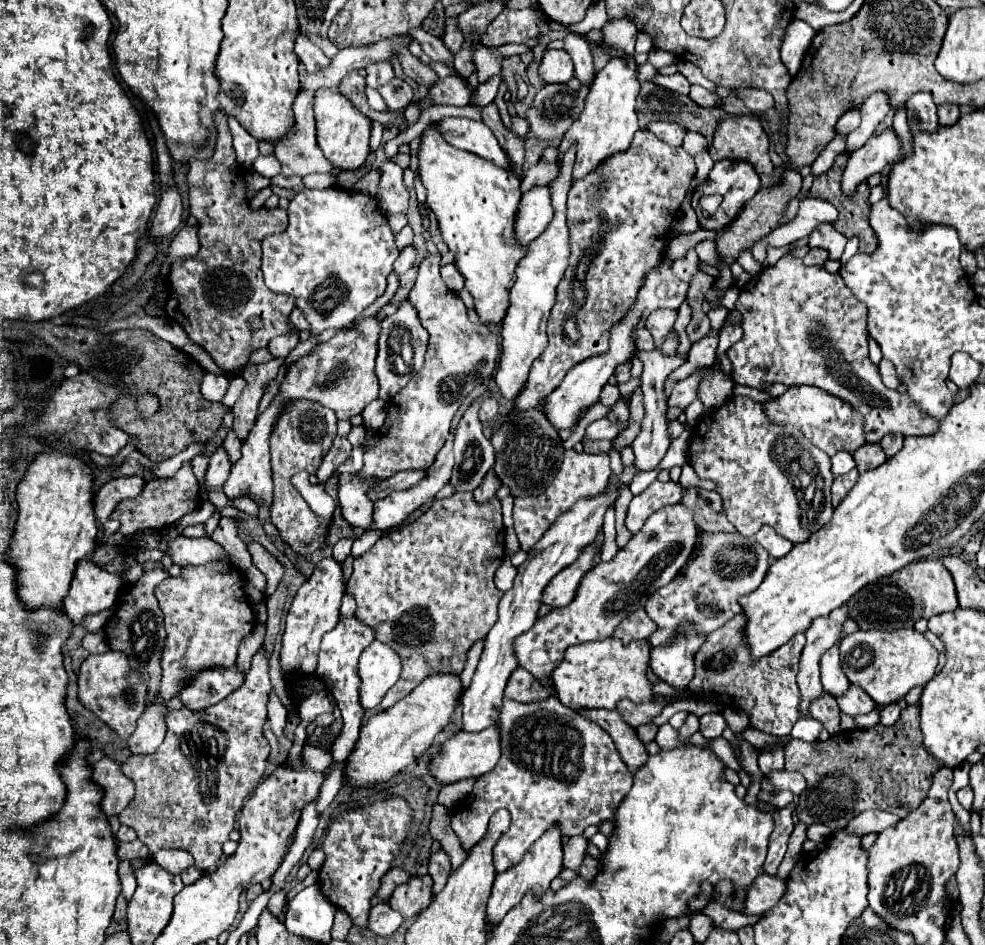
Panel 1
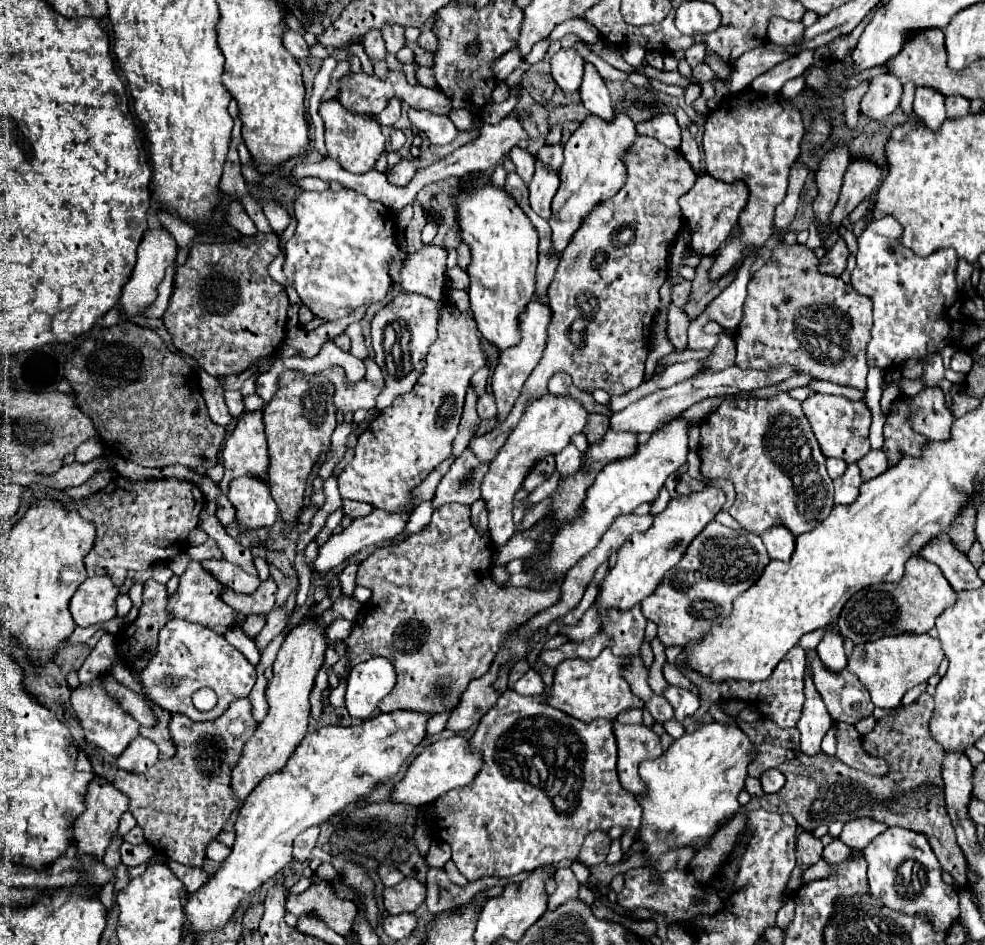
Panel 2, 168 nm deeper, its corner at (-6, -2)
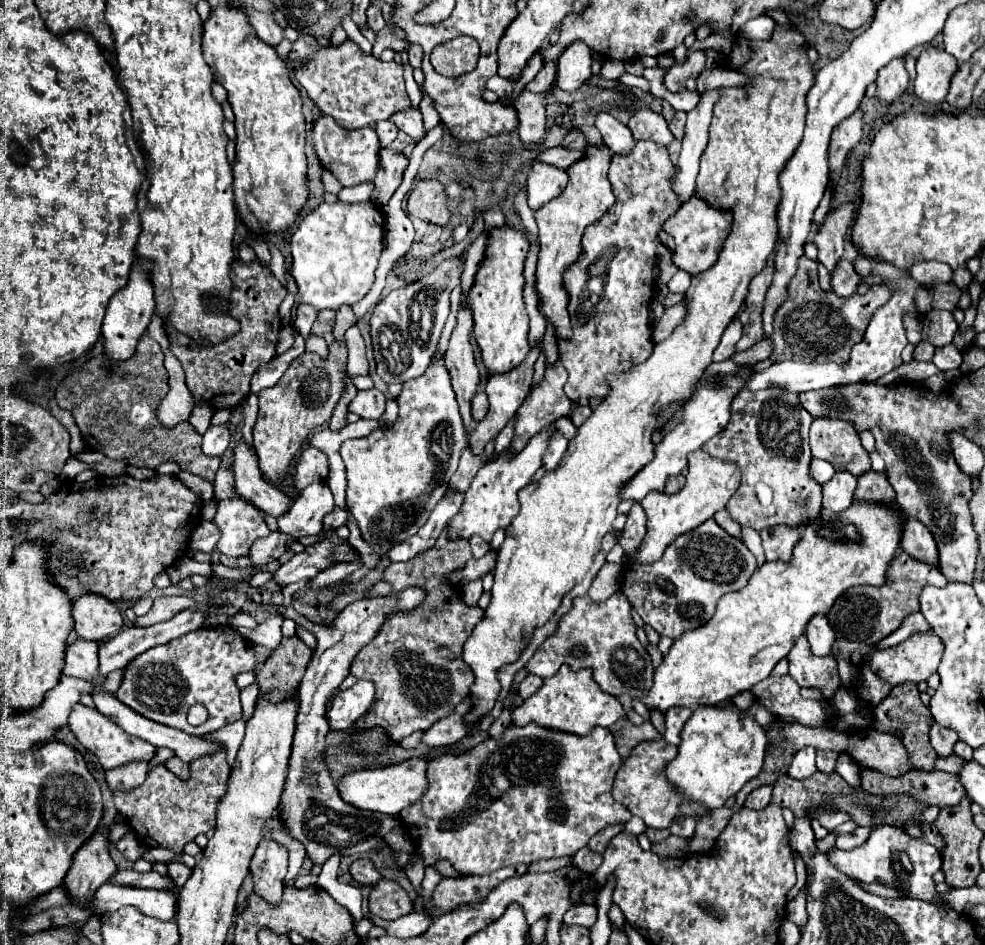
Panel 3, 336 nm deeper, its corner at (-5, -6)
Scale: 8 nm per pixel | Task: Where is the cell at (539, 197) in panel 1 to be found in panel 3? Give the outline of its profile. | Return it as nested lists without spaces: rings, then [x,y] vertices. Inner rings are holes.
[[[534,162],[530,168],[530,174],[528,174],[528,180],[526,180],[528,206],[532,210],[538,210],[544,204],[548,204],[550,200],[558,198],[564,190],[566,182],[568,182],[566,170],[560,170],[550,164]]]

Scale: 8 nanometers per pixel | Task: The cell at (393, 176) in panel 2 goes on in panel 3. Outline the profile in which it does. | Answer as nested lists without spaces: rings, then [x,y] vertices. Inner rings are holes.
[[[390,148],[380,150],[380,168],[374,178],[376,188],[372,194],[372,200],[378,206],[388,204],[388,200],[392,198],[392,194],[396,192],[396,188],[402,182],[402,174],[404,174],[406,166],[408,166],[408,160],[404,158],[404,154],[394,152]]]

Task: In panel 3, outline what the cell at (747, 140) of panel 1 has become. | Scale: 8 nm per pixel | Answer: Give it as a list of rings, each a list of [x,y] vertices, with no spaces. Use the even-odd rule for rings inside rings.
[[[776,26],[776,34],[772,34],[770,40],[752,42],[752,58],[740,68],[740,72],[746,72],[754,80],[754,84],[746,88],[724,88],[720,102],[716,102],[714,106],[710,140],[700,158],[696,194],[700,194],[716,208],[730,208],[734,214],[734,222],[718,262],[710,270],[696,274],[692,278],[690,288],[686,290],[684,298],[688,306],[688,318],[676,328],[670,338],[654,346],[652,356],[644,364],[632,368],[628,374],[610,376],[612,390],[608,398],[604,398],[604,402],[594,408],[592,416],[578,428],[578,434],[574,440],[570,440],[560,466],[552,472],[546,472],[544,478],[536,484],[530,482],[518,492],[520,514],[518,518],[514,518],[512,526],[506,528],[506,540],[498,550],[488,616],[484,614],[484,620],[474,628],[472,636],[466,640],[464,646],[464,660],[468,662],[468,666],[472,666],[476,676],[470,690],[476,706],[468,714],[468,722],[476,722],[480,716],[494,708],[494,702],[500,692],[496,670],[508,662],[514,662],[520,656],[526,642],[530,642],[534,628],[544,624],[558,610],[564,594],[570,592],[590,570],[594,556],[600,550],[600,542],[612,530],[612,522],[618,514],[618,490],[624,486],[624,482],[628,482],[628,478],[632,478],[644,464],[652,460],[652,432],[664,426],[658,416],[660,406],[668,406],[668,402],[676,402],[676,398],[688,398],[688,394],[692,394],[694,382],[704,376],[706,366],[712,362],[712,352],[720,344],[722,332],[738,314],[748,294],[750,280],[766,266],[766,260],[774,250],[774,242],[778,236],[776,210],[782,198],[780,174],[802,142],[806,94],[814,84],[814,72],[808,62],[806,50],[800,50],[800,42],[804,42],[804,34],[798,28],[786,30],[780,26]]]

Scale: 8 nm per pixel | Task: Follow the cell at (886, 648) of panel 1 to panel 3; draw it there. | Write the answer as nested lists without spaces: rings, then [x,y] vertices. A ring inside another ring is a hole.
[[[932,632],[932,634],[916,634],[916,638],[908,638],[908,642],[902,642],[898,646],[890,646],[890,648],[878,648],[872,650],[870,658],[866,656],[864,662],[868,660],[870,670],[880,678],[886,680],[890,684],[890,688],[898,686],[898,684],[906,684],[906,682],[914,682],[920,684],[924,680],[928,680],[940,666],[944,654],[944,644],[942,640]]]

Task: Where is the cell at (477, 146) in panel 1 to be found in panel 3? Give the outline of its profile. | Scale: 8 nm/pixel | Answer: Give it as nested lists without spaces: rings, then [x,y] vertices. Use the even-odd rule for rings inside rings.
[[[402,110],[400,114],[394,114],[390,118],[400,130],[404,130],[410,138],[414,138],[416,142],[420,142],[426,136],[426,128],[424,128],[424,118],[420,114],[420,110]]]

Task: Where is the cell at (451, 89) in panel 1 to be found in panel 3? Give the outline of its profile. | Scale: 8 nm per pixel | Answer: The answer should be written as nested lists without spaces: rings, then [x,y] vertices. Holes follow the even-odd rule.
[[[346,40],[342,46],[334,48],[320,48],[298,72],[296,72],[296,80],[300,84],[300,88],[304,88],[310,98],[314,100],[316,106],[320,106],[322,114],[330,114],[332,118],[336,118],[336,122],[348,130],[354,128],[364,128],[364,126],[374,126],[378,120],[386,120],[392,114],[400,112],[400,110],[410,110],[410,98],[408,92],[404,88],[404,80],[402,80],[402,64],[398,62],[382,62],[378,58],[374,58],[372,54],[366,54],[360,50],[358,44],[354,44],[352,40]]]

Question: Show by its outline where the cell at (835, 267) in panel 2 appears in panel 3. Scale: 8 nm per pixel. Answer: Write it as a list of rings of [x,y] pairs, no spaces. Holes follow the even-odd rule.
[[[840,258],[836,268],[832,270],[832,280],[830,280],[832,292],[838,296],[852,296],[858,282],[860,282],[860,276],[854,272],[854,266],[848,260]]]

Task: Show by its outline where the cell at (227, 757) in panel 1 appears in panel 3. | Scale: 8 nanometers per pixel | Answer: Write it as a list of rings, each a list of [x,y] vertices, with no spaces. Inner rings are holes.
[[[222,746],[220,750],[200,758],[200,760],[194,760],[190,764],[190,780],[182,780],[178,778],[176,774],[172,774],[164,764],[156,764],[142,786],[138,786],[136,790],[116,790],[112,792],[114,796],[114,804],[116,804],[116,810],[124,816],[124,820],[128,822],[130,830],[142,840],[142,844],[146,844],[148,848],[154,848],[154,846],[168,846],[168,850],[172,850],[174,854],[182,854],[184,852],[184,846],[188,842],[192,842],[198,834],[206,834],[210,832],[214,826],[216,826],[216,802],[224,796],[224,790],[226,790],[226,780],[228,780],[228,774],[230,774],[230,766],[228,766],[228,760],[226,760],[226,748]]]

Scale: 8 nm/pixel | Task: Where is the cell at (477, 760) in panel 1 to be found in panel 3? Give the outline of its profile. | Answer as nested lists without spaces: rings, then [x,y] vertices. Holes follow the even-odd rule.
[[[410,758],[396,766],[388,766],[380,770],[358,770],[344,776],[338,790],[340,790],[340,796],[356,808],[374,810],[382,814],[400,814],[400,810],[404,810],[406,806],[412,806],[426,794],[428,764],[430,764],[430,758]]]

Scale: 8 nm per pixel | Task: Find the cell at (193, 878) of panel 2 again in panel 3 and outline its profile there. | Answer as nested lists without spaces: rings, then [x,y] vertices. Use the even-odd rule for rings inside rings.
[[[172,862],[172,864],[168,864],[168,874],[170,874],[174,886],[182,888],[186,884],[186,880],[190,878],[192,870],[186,864],[182,864],[182,862]]]

